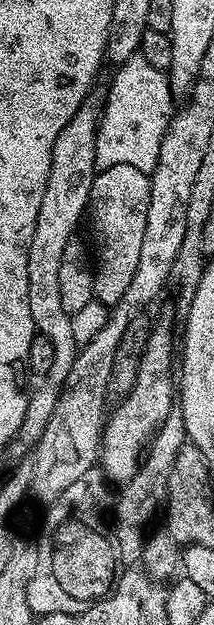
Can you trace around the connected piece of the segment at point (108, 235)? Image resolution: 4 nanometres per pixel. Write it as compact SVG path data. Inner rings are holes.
M111 165L111 169L98 170L93 178L87 208L87 223L93 226L93 247L97 250L92 268L93 297L108 308L115 307L127 292L138 268L143 233L147 230L151 187L150 176L131 165Z

